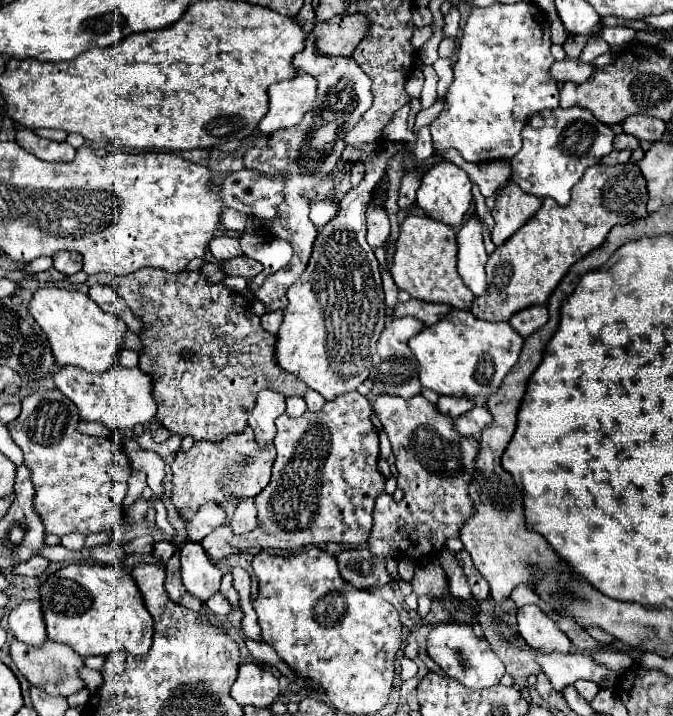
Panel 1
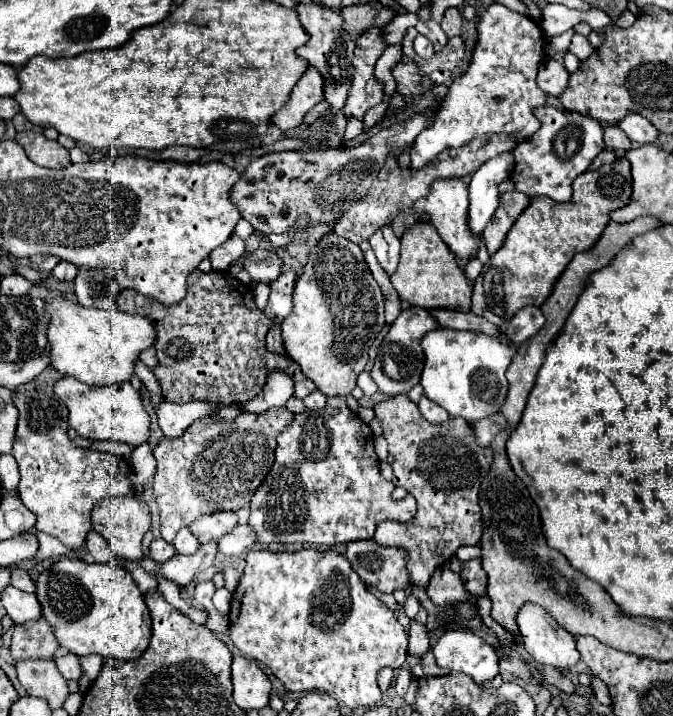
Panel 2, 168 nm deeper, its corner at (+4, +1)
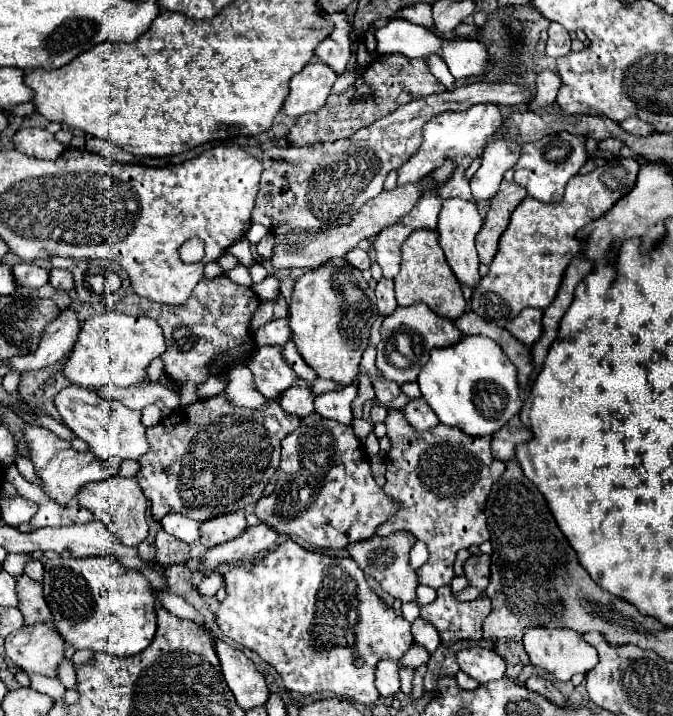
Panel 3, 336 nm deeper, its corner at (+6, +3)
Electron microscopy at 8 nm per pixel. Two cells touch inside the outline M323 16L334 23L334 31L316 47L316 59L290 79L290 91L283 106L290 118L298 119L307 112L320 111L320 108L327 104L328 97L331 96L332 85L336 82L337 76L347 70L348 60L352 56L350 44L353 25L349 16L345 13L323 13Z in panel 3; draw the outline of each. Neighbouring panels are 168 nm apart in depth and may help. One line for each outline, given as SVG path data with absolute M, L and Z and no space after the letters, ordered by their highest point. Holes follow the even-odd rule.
M323 13L323 16L332 21L335 27L330 36L316 47L315 58L340 75L347 70L348 60L352 56L350 44L353 25L345 13Z
M312 60L299 74L290 79L290 91L284 110L290 118L298 119L307 112L320 111L331 96L338 74L319 60Z

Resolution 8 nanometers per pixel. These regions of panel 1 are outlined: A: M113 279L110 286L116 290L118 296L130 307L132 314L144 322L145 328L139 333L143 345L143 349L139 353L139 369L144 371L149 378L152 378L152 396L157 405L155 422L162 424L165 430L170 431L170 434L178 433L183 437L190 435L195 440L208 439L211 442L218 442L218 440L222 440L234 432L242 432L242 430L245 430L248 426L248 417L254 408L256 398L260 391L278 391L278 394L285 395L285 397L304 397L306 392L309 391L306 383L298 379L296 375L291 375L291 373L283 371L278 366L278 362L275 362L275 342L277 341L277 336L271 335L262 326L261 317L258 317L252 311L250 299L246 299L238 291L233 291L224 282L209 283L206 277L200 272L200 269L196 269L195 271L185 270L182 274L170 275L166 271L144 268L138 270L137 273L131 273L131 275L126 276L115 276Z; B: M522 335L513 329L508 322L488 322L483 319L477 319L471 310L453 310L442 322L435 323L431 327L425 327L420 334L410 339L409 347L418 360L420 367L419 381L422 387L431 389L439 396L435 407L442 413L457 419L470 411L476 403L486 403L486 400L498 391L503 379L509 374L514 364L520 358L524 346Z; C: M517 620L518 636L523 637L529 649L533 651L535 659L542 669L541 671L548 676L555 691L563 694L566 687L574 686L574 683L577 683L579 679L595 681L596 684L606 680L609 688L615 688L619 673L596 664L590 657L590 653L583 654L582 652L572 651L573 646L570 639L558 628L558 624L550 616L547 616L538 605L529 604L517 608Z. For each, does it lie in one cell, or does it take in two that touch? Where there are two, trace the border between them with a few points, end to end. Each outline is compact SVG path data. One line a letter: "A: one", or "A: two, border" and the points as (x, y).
A: one
B: two, border (441, 396), (462, 396), (476, 402)
C: two, border (532, 650), (537, 649), (544, 653), (555, 651), (567, 653), (571, 651)

